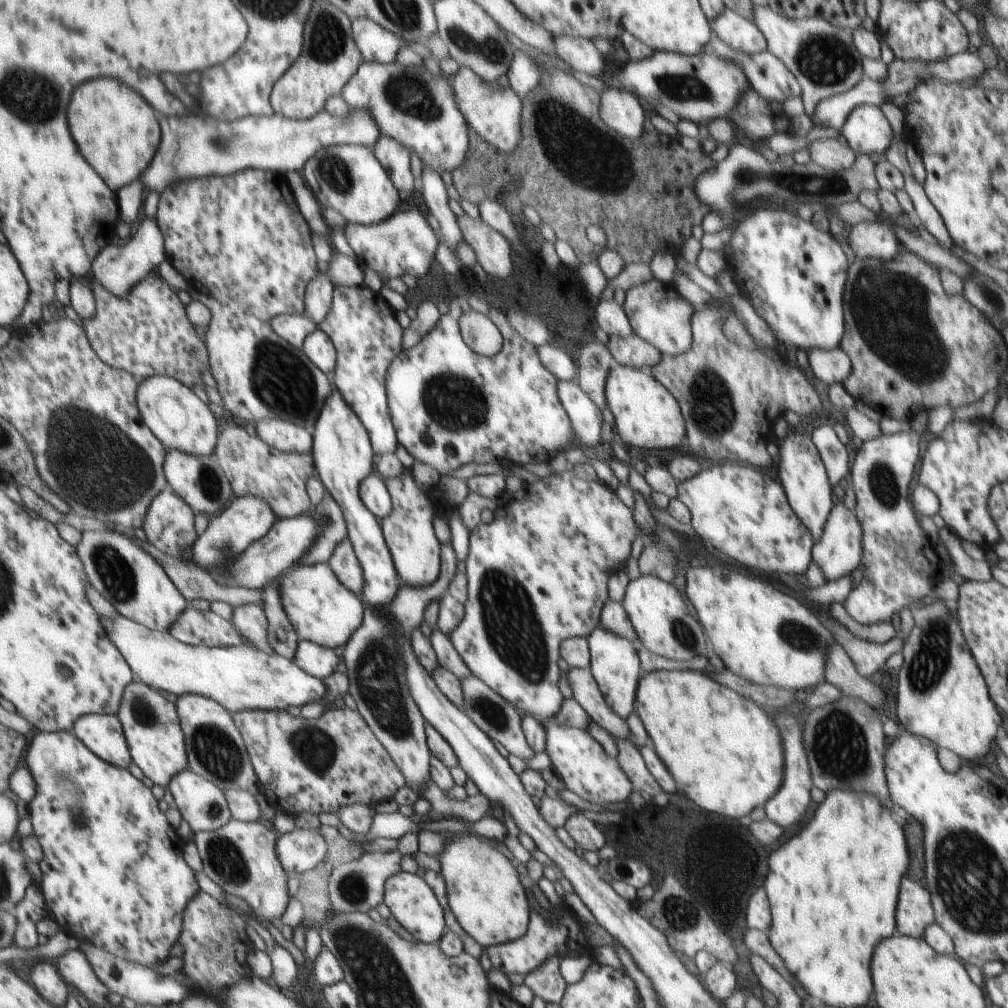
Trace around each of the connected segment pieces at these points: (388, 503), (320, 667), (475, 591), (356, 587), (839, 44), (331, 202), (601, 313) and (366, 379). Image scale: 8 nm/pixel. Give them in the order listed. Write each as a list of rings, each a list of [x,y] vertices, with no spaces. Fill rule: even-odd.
[[[378,472],[370,473],[360,486],[361,501],[378,518],[388,517],[393,510],[392,495],[388,494],[386,487]]]
[[[304,639],[299,644],[295,660],[308,674],[328,681],[332,675],[338,672],[341,656],[341,652],[336,649]]]
[[[573,470],[550,472],[547,477],[541,477],[536,484],[526,485],[519,492],[508,495],[500,504],[494,507],[494,521],[490,524],[481,523],[478,525],[470,534],[469,542],[469,553],[466,560],[466,576],[467,576],[467,595],[468,600],[466,601],[465,618],[461,624],[448,636],[451,643],[455,646],[455,649],[460,654],[461,659],[468,665],[468,668],[472,671],[474,677],[479,678],[486,686],[492,688],[492,690],[499,694],[504,700],[511,702],[522,714],[528,714],[535,716],[537,719],[549,719],[556,716],[561,712],[563,708],[562,704],[562,692],[558,690],[558,680],[560,680],[560,670],[558,670],[558,646],[561,646],[570,637],[586,637],[588,638],[594,630],[597,629],[601,622],[601,617],[604,613],[604,608],[607,602],[610,600],[608,597],[608,578],[618,570],[624,568],[626,560],[630,557],[630,550],[632,550],[632,542],[636,538],[636,524],[634,524],[634,518],[632,518],[632,509],[628,508],[626,504],[620,501],[620,498],[616,495],[612,486],[602,481],[587,481],[586,478],[578,477],[578,474],[574,473]]]
[[[346,539],[338,547],[330,565],[333,567],[334,572],[341,578],[341,581],[349,587],[349,591],[360,598],[365,587],[364,573],[362,572],[362,567],[358,562],[350,539]]]
[[[764,5],[754,7],[754,14],[751,20],[756,23],[760,32],[765,36],[767,51],[778,57],[797,78],[801,86],[801,97],[805,112],[812,120],[815,120],[815,110],[820,102],[854,89],[864,78],[864,56],[857,49],[856,42],[854,42],[854,34],[849,30],[842,30],[825,18],[795,19],[784,13],[777,13]]]
[[[332,145],[323,148],[306,165],[304,172],[308,184],[324,208],[338,210],[351,223],[371,225],[386,221],[400,206],[399,190],[372,147]]]
[[[601,299],[595,308],[595,317],[606,334],[628,337],[634,333],[626,311],[614,299]]]
[[[367,286],[338,287],[332,310],[320,325],[334,341],[339,361],[334,386],[338,387],[362,418],[369,431],[375,454],[396,452],[399,442],[387,400],[387,374],[394,358],[403,351],[404,329],[400,327],[385,296]]]

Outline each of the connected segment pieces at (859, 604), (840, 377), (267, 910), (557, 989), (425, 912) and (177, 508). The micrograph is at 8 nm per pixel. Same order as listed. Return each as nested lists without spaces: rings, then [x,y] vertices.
[[[920,412],[918,418],[909,420],[912,428],[910,432],[896,432],[894,434],[880,435],[876,438],[863,441],[856,453],[854,465],[848,480],[850,486],[855,490],[857,505],[855,511],[859,521],[863,524],[863,561],[860,567],[864,567],[864,582],[854,587],[844,602],[846,612],[860,624],[874,624],[874,622],[890,621],[890,618],[908,602],[916,604],[928,599],[928,592],[931,592],[932,580],[938,570],[938,556],[934,550],[926,552],[928,548],[934,548],[935,544],[930,542],[923,528],[920,528],[916,520],[913,504],[908,500],[908,484],[912,480],[916,462],[920,458],[920,434],[926,428],[926,412]]]
[[[840,346],[832,350],[810,349],[807,356],[814,376],[823,384],[842,384],[845,378],[851,374],[851,360]]]
[[[239,821],[215,831],[196,834],[206,874],[228,893],[245,900],[256,917],[271,923],[266,926],[276,937],[278,929],[287,919],[291,903],[290,872],[282,864],[277,851],[280,841],[276,831],[262,822]]]
[[[567,953],[547,959],[540,969],[526,975],[525,985],[546,1004],[560,1005],[568,984],[560,972],[559,962],[564,957],[574,956],[578,956],[578,953]]]
[[[398,871],[389,876],[385,882],[383,902],[388,906],[394,918],[410,932],[416,941],[426,944],[438,943],[443,937],[442,934],[447,931],[444,912],[442,912],[436,896],[434,896],[434,892],[416,873]]]
[[[171,487],[154,500],[144,530],[152,544],[173,557],[199,539],[194,507]]]

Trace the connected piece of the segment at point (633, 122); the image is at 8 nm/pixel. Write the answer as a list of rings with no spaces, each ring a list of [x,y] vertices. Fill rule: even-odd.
[[[618,89],[606,90],[601,96],[600,116],[618,134],[638,138],[644,126],[644,110],[634,94]]]

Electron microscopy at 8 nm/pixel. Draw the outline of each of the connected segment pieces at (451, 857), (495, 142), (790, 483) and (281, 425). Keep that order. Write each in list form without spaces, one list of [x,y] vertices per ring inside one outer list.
[[[464,833],[456,835],[458,840],[452,842],[446,851],[437,857],[442,866],[441,875],[446,883],[449,906],[460,928],[485,949],[524,937],[529,930],[529,918],[533,914],[533,907],[529,906],[530,890],[526,889],[526,882],[522,882],[524,869],[503,845],[490,842],[486,838],[480,841]]]
[[[460,67],[447,81],[452,87],[458,106],[464,112],[466,122],[476,130],[489,144],[499,151],[511,153],[520,144],[520,112],[522,99],[511,87],[504,88],[498,82],[486,82],[468,67]]]
[[[789,428],[788,438],[784,438],[778,446],[780,452],[780,465],[777,474],[782,481],[782,488],[789,499],[790,506],[794,508],[797,517],[809,529],[815,544],[823,537],[823,531],[830,518],[834,505],[832,487],[827,472],[820,458],[820,453],[810,436],[800,436],[796,430]]]
[[[282,419],[263,420],[256,425],[264,442],[285,453],[306,454],[313,452],[315,438],[305,427]]]

